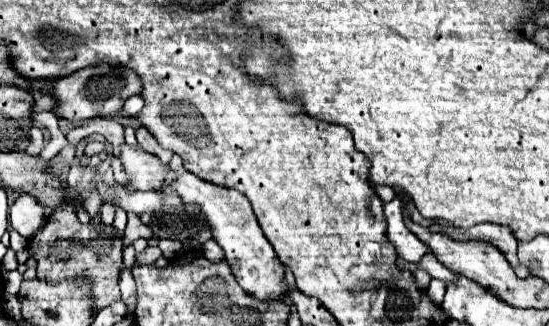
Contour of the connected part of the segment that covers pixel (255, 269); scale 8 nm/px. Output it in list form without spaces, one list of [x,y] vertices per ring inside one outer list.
[[[187,171],[181,173],[171,187],[179,193],[183,203],[197,203],[201,207],[207,223],[211,225],[213,239],[223,247],[227,263],[231,265],[233,275],[245,293],[249,293],[257,301],[287,301],[289,285],[285,281],[285,267],[263,235],[245,195],[235,189],[207,183]]]

